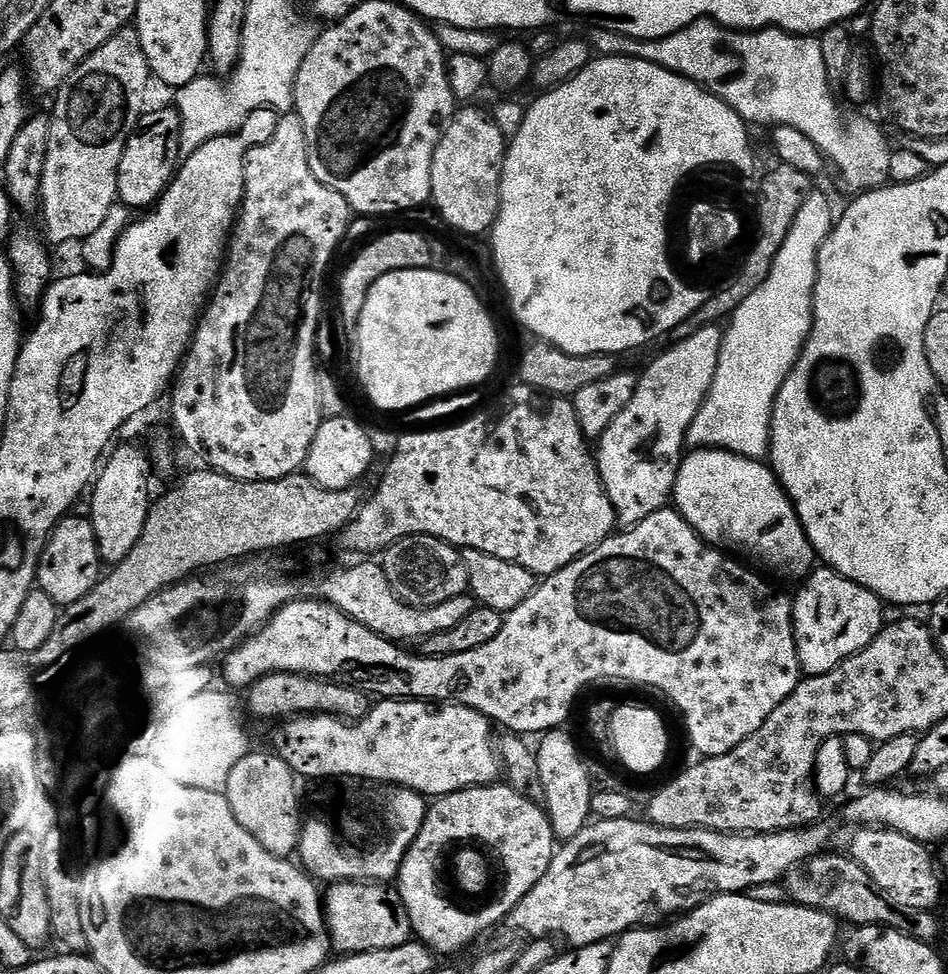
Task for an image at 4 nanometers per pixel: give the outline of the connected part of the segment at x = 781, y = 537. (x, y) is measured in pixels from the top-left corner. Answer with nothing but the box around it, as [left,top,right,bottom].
[672,448,817,582]

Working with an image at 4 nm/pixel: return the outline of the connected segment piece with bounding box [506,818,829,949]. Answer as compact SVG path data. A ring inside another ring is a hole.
M647 819L601 820L590 822L577 836L559 845L546 874L514 906L506 928L534 940L565 940L569 949L615 941L641 923L648 908L684 914L700 907L717 894L744 894L758 886L780 884L794 866L829 847L824 822L785 832L715 832L709 828L663 828Z

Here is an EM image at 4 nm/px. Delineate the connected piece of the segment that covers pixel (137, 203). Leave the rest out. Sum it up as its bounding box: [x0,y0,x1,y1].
[118,106,182,210]

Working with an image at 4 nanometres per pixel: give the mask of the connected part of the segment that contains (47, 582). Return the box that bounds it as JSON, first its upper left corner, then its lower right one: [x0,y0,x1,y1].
[36,514,102,606]

